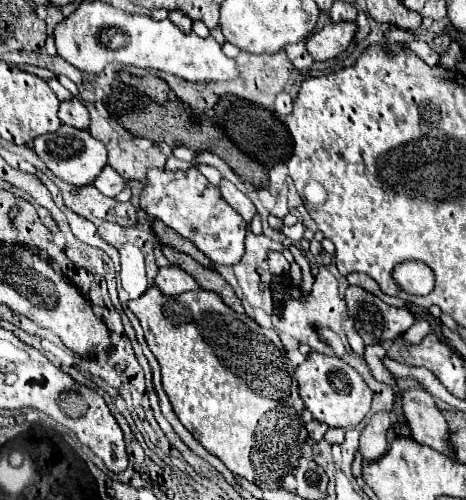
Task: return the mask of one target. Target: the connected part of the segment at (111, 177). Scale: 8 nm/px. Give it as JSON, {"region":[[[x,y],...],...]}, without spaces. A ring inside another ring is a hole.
{"region":[[[106,166],[106,168],[98,174],[98,178],[94,180],[94,186],[96,186],[104,196],[114,198],[114,196],[124,188],[124,178],[122,178],[116,170],[112,170],[110,166]]]}

